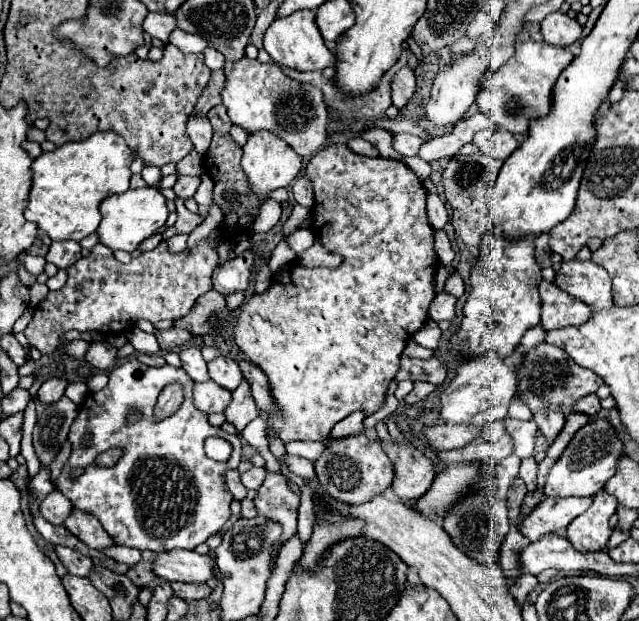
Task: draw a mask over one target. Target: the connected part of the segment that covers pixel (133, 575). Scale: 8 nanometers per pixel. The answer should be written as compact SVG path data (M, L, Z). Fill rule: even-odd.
M145 551L143 557L141 557L141 561L127 571L127 577L129 577L129 579L135 583L135 587L139 587L139 589L157 579L157 577L149 571L149 559L153 559L153 555L155 555L153 551Z

